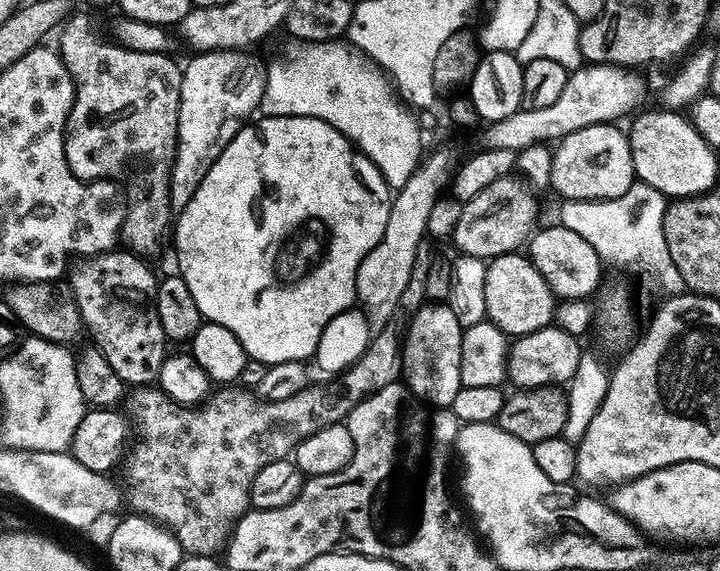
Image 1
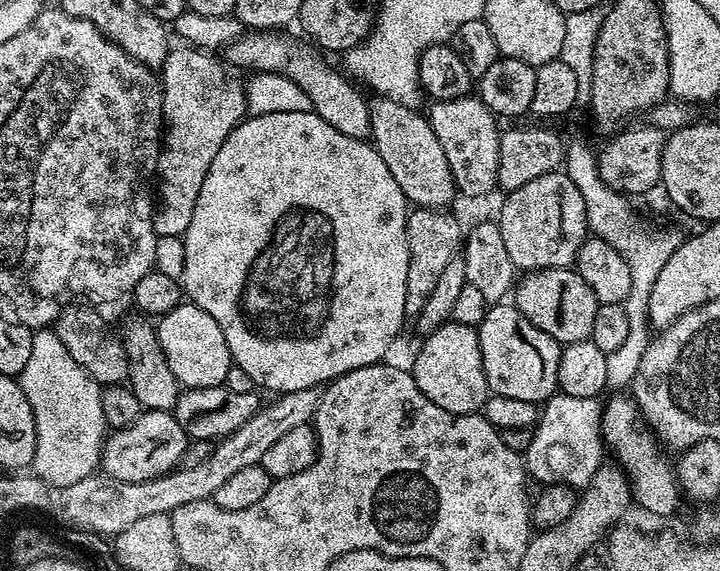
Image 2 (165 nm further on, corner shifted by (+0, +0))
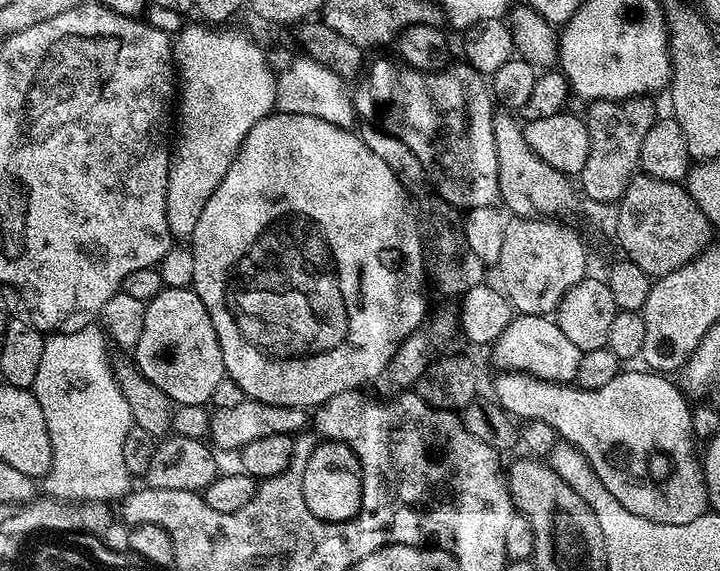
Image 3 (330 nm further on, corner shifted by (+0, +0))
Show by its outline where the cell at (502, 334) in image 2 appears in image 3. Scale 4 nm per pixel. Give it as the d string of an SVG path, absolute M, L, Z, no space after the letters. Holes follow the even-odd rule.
M517 315L502 332L501 336L491 345L490 351L496 359L497 369L510 372L525 372L531 376L537 376L539 380L551 380L553 382L575 381L580 365L581 353L566 334L556 325L555 319L546 316L521 316Z

